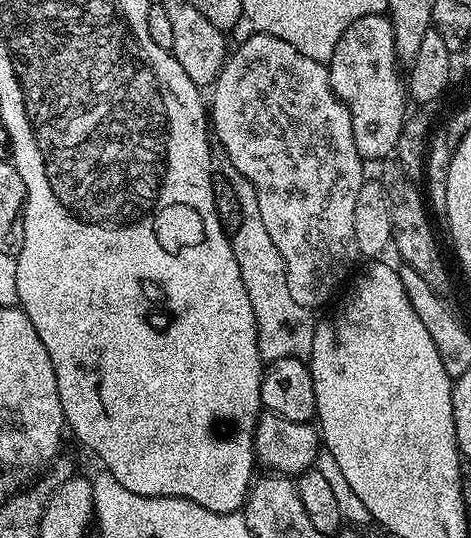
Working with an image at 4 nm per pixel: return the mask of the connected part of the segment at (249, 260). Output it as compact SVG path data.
M228 168L226 172L226 184L241 203L241 227L237 227L230 238L233 255L241 271L241 283L245 283L249 303L253 303L259 356L267 363L290 357L310 358L316 318L311 318L314 317L312 310L301 307L301 303L296 303L293 295L289 295L287 268L281 259L281 251L273 247L273 239L269 239L269 231L265 231L265 222L261 220L261 207L257 204L257 191L253 191L253 183L249 183L249 179L241 175L241 171Z

